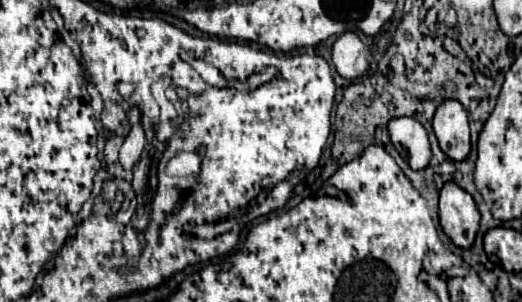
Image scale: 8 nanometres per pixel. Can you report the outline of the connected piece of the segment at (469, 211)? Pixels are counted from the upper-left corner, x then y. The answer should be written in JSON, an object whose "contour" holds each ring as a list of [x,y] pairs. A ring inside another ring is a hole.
{"contour":[[[445,182],[439,194],[439,220],[455,246],[469,248],[477,236],[481,216],[467,190],[455,182]]]}

